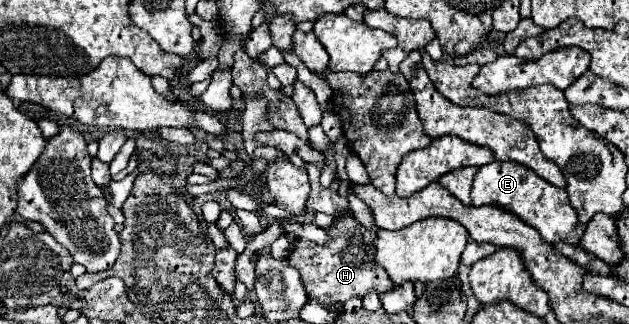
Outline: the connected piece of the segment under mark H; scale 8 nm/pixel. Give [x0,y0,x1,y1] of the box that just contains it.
[288,210,394,306]

